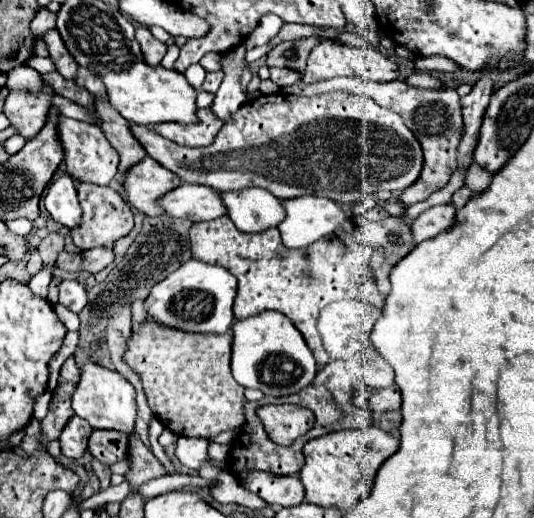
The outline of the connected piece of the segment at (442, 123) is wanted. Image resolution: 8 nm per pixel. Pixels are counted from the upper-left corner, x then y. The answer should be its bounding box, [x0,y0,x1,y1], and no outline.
[282,77,462,205]

